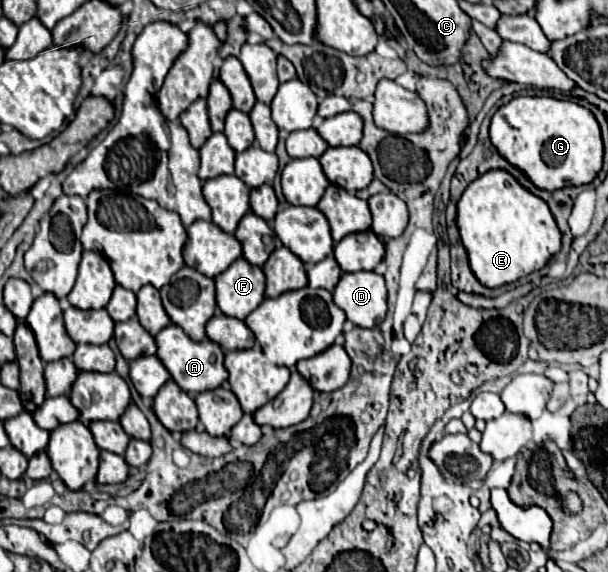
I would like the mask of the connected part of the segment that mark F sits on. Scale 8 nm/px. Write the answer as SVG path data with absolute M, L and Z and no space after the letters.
M238 258L226 272L216 278L216 304L222 314L246 320L246 316L264 300L266 278L260 266Z

